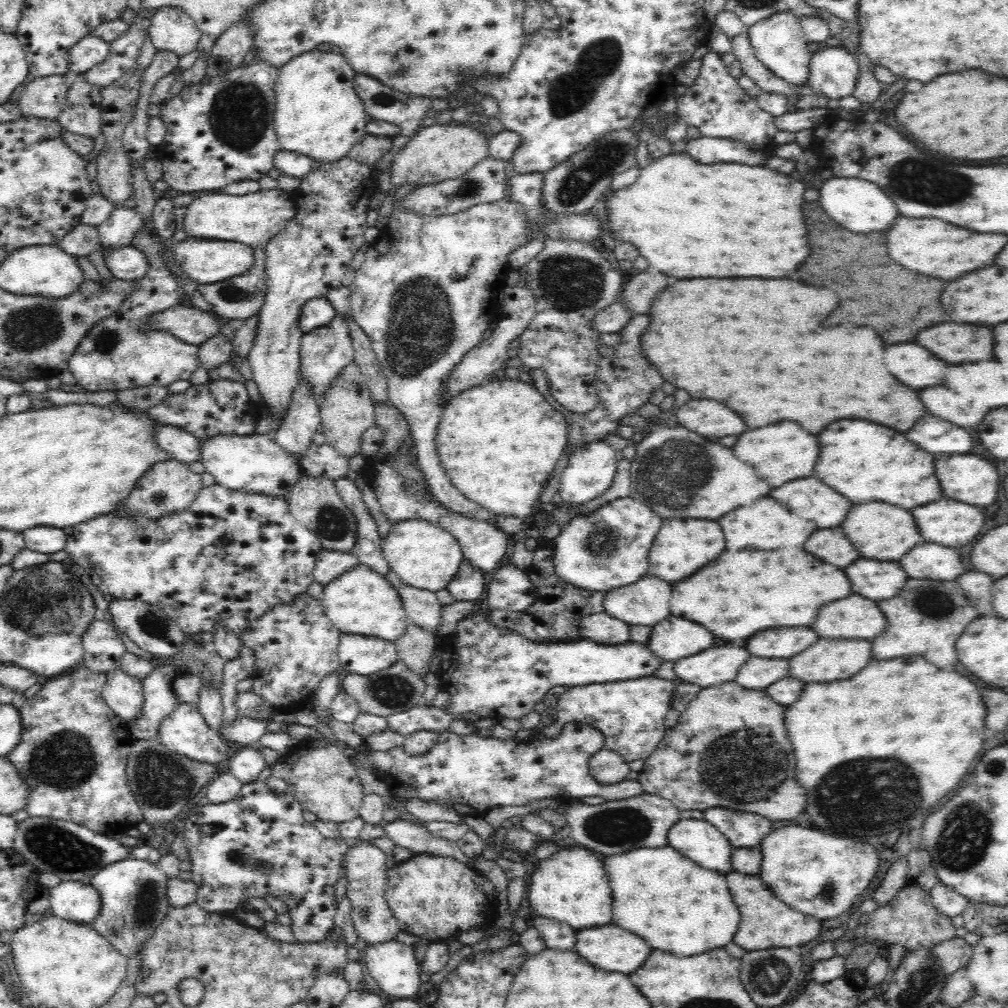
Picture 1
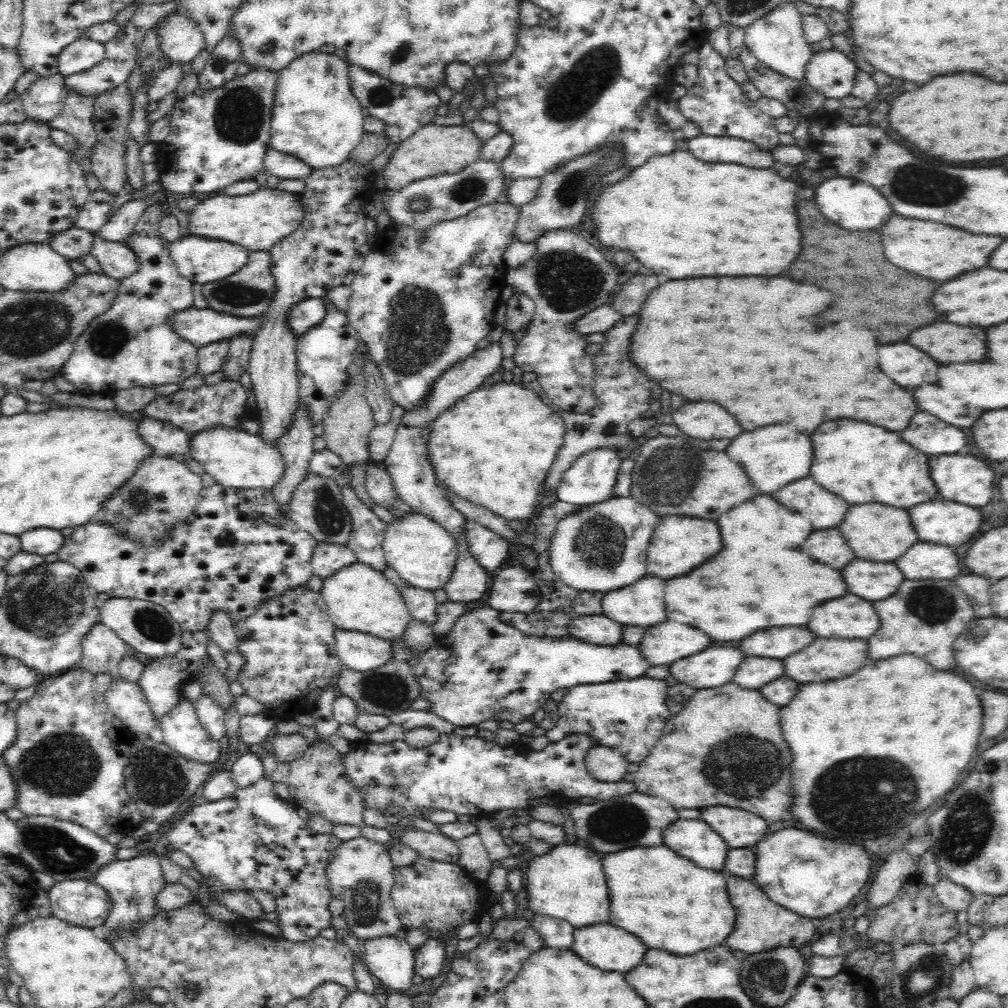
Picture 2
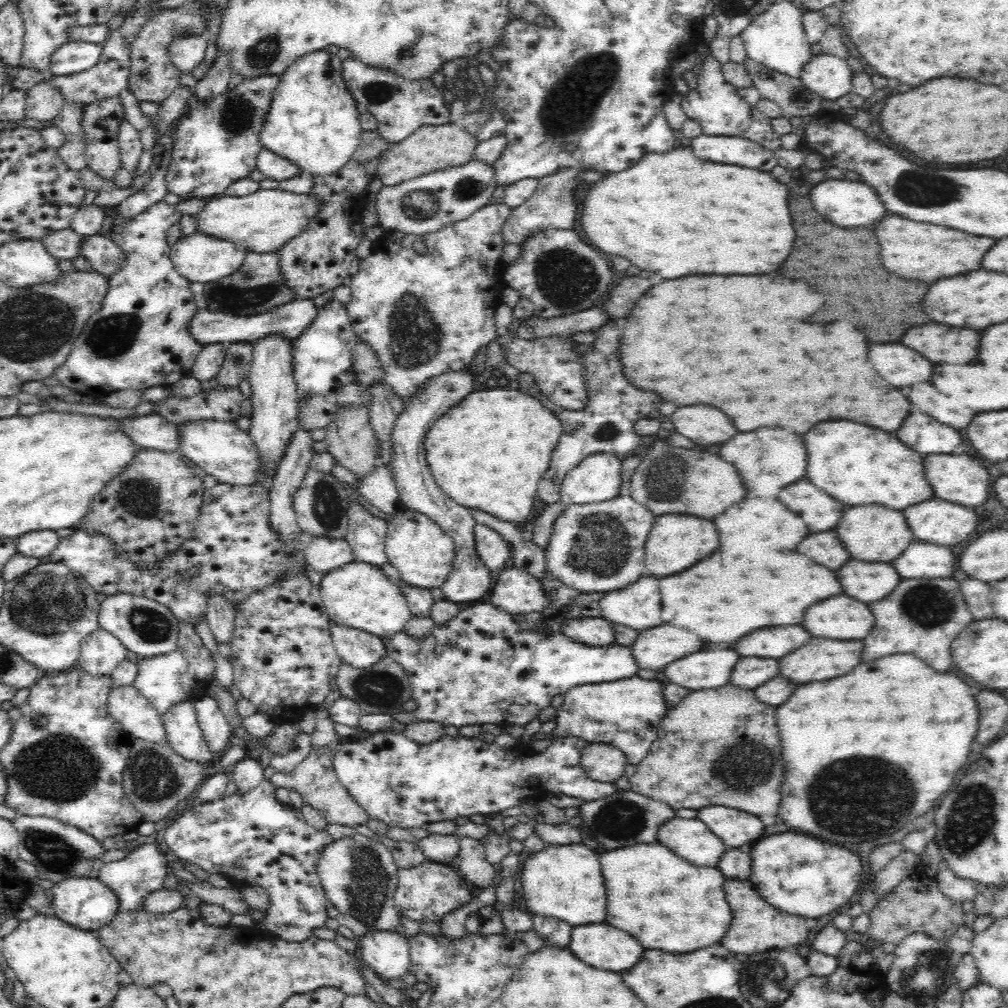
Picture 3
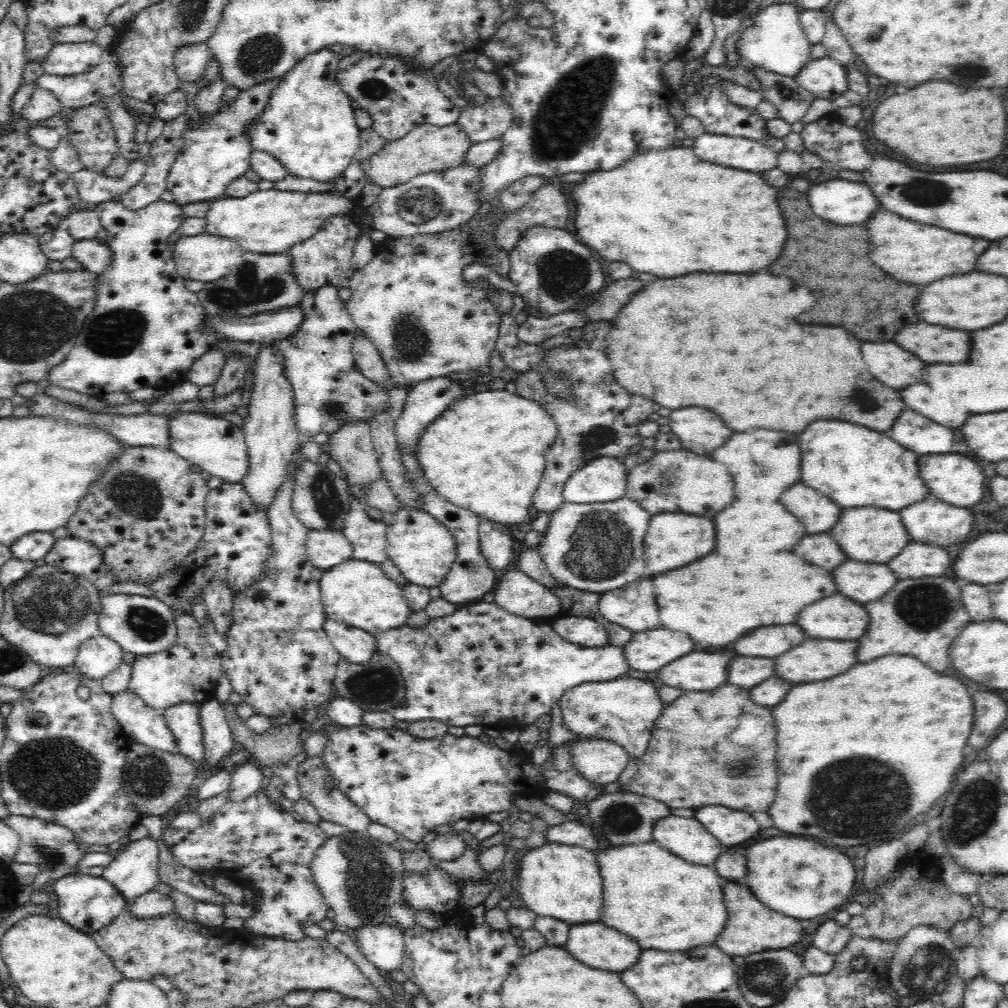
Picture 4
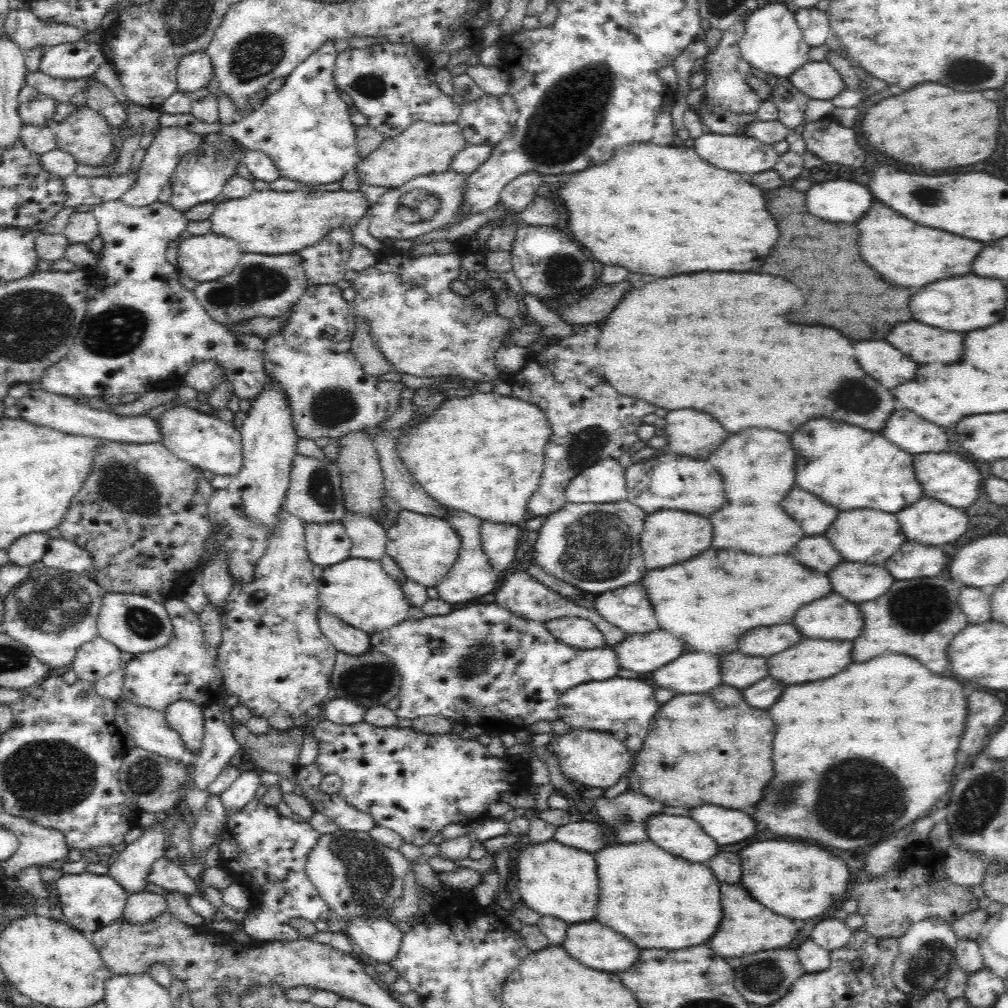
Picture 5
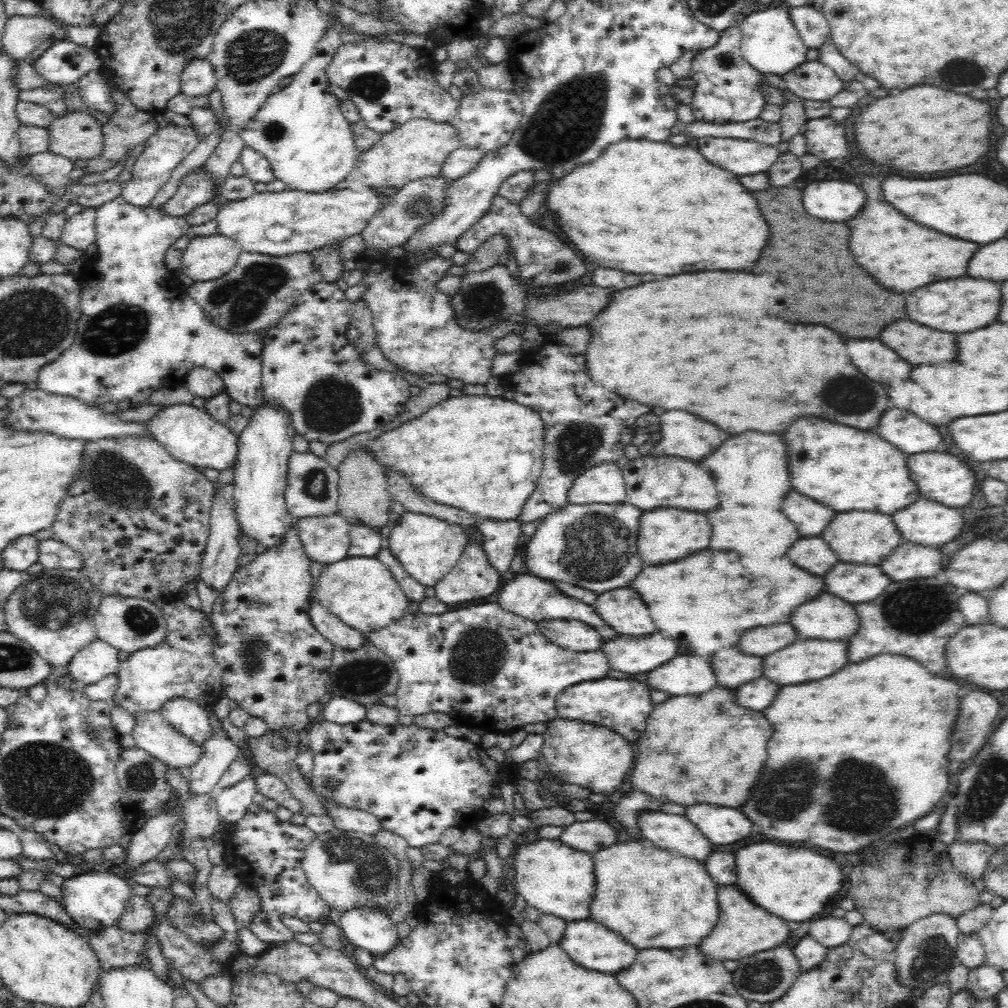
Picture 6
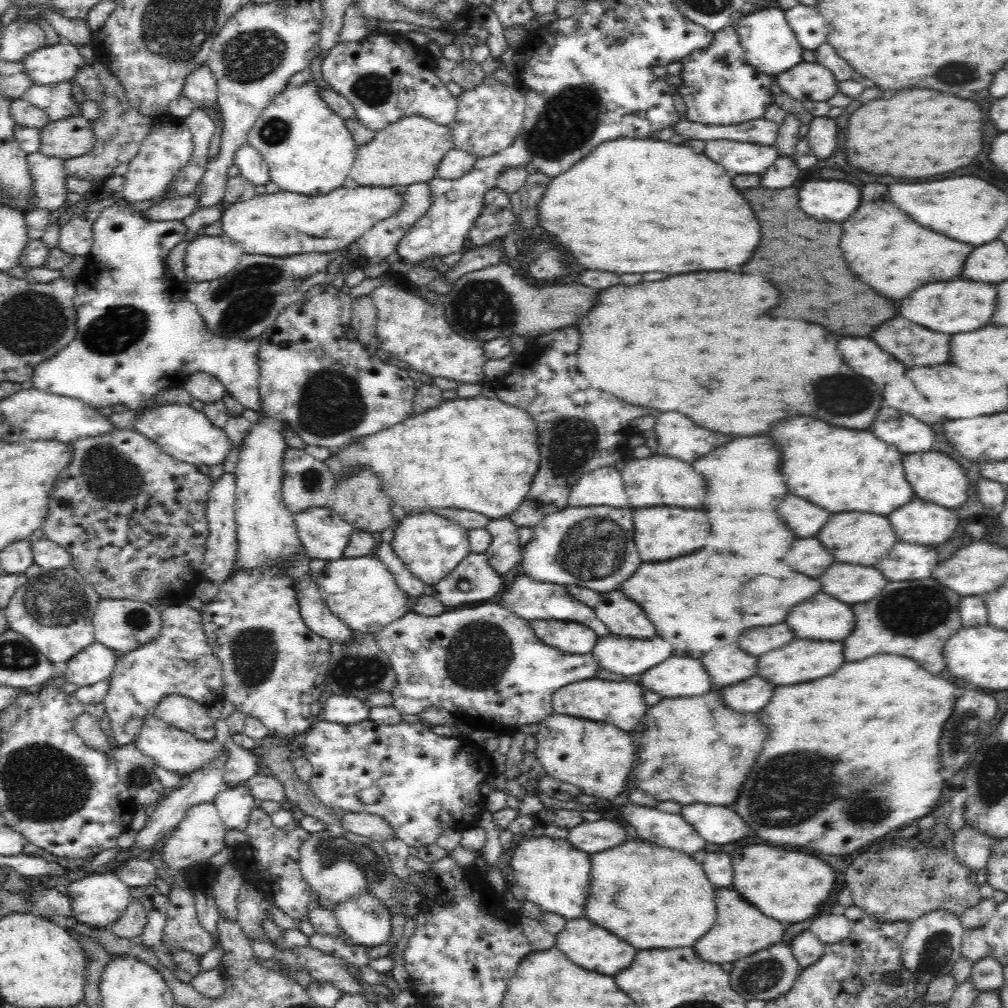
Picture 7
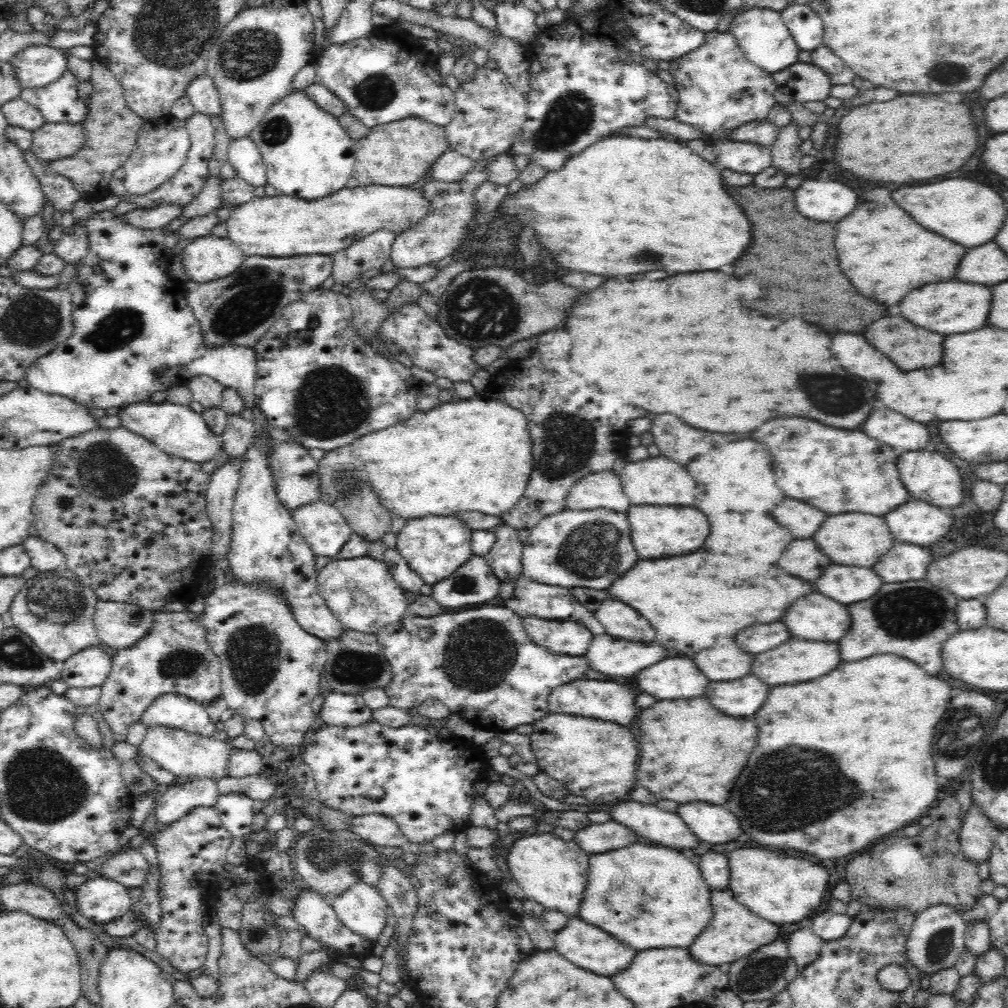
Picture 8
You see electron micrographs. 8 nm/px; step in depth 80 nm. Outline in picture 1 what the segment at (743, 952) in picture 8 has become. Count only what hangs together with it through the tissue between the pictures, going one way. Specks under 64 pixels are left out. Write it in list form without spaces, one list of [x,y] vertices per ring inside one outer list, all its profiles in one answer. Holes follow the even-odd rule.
[[[730,872],[726,874],[726,880],[730,884],[730,892],[742,916],[738,932],[734,934],[734,940],[732,940],[734,944],[752,952],[752,950],[768,950],[768,948],[802,946],[818,936],[821,920],[800,914],[788,908],[786,904],[782,904],[780,900],[776,900],[772,892],[766,890],[766,886],[758,876],[742,876],[738,872]]]

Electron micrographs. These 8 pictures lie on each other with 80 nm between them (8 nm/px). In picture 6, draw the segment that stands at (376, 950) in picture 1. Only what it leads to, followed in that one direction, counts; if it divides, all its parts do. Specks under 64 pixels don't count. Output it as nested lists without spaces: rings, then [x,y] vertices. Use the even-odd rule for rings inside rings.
[[[354,906],[339,918],[344,940],[376,957],[393,949],[398,940],[397,926],[382,909]]]

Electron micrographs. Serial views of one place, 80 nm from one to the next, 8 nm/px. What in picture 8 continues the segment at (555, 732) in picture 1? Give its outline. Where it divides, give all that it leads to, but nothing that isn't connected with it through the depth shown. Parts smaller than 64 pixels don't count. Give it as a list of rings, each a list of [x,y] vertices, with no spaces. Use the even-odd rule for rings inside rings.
[[[573,680],[568,684],[553,688],[547,701],[550,713],[610,720],[610,722],[620,722],[622,726],[628,726],[639,710],[638,707],[634,706],[634,692],[628,686],[620,686],[616,682],[604,682],[604,680]]]

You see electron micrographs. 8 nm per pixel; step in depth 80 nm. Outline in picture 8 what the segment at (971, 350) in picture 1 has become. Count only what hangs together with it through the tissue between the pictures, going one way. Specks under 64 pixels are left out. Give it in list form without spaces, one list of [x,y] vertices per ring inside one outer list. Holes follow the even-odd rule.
[[[886,316],[886,318],[880,318],[872,324],[868,324],[864,338],[878,352],[890,356],[890,360],[900,370],[906,370],[906,372],[918,370],[918,368],[930,368],[934,364],[940,364],[940,360],[942,360],[942,340],[944,340],[944,336],[940,336],[936,332],[928,332],[924,328],[918,328],[918,326],[910,324],[908,320],[904,320],[900,316]]]

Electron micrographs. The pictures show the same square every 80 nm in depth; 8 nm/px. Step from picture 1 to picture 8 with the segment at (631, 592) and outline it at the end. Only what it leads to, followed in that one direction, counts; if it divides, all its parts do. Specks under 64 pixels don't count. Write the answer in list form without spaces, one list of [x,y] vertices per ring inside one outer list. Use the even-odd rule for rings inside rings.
[[[606,598],[595,615],[602,622],[606,634],[610,634],[614,638],[642,642],[642,644],[654,642],[654,628],[642,616],[638,616],[638,612],[634,612],[634,608],[622,604],[618,600]]]

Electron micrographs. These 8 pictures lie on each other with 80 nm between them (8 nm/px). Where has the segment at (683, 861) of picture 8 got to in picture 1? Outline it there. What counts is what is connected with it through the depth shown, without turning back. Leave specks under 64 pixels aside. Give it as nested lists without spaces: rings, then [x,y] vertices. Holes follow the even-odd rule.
[[[671,846],[606,856],[604,870],[614,894],[612,922],[642,936],[656,950],[674,956],[702,954],[726,946],[738,930],[740,912],[732,902],[724,874],[696,866]],[[676,894],[682,898],[674,898]]]

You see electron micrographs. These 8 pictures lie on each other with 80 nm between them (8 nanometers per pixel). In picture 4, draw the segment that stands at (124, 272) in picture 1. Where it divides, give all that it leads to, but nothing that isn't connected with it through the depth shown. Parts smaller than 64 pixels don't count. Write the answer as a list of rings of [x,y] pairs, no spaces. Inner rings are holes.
[[[96,239],[75,241],[72,246],[74,260],[80,262],[82,268],[96,274],[102,274],[110,262],[110,249],[106,243],[100,243]]]

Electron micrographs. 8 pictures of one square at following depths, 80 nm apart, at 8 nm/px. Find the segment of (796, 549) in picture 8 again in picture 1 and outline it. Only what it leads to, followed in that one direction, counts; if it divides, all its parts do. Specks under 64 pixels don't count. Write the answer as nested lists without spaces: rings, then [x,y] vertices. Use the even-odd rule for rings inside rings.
[[[840,526],[814,532],[806,540],[804,548],[806,548],[806,552],[818,556],[820,560],[826,560],[826,564],[834,564],[838,568],[846,568],[856,558],[860,558],[858,552],[848,542],[848,538],[844,536]]]

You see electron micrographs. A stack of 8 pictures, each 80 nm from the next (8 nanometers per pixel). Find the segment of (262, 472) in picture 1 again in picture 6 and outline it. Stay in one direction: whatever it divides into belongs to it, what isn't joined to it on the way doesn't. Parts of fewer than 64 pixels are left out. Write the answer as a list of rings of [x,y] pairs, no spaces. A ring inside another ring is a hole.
[[[174,404],[165,406],[144,422],[148,436],[159,442],[164,450],[176,460],[196,466],[206,466],[214,470],[224,470],[235,464],[238,437],[226,424],[214,420],[205,409],[198,409],[192,404]]]

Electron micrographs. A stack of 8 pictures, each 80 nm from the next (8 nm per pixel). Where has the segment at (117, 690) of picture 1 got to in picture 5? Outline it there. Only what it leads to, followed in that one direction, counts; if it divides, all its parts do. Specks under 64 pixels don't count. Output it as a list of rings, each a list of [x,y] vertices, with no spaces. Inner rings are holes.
[[[123,703],[128,718],[128,735],[135,746],[186,766],[191,766],[195,753],[185,748],[181,736],[170,728],[163,711]]]

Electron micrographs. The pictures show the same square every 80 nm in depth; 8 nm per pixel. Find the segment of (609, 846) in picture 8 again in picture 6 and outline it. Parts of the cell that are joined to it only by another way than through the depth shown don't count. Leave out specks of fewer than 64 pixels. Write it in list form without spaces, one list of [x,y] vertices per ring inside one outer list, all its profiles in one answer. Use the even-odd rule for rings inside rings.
[[[600,819],[576,821],[563,829],[560,840],[582,852],[598,852],[618,842],[617,830]]]

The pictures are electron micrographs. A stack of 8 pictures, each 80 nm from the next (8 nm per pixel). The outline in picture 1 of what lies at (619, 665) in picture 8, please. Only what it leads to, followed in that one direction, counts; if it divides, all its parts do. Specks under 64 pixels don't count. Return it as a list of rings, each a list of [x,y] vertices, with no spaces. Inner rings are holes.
[[[668,616],[664,622],[654,624],[652,632],[650,632],[650,640],[648,640],[648,648],[658,658],[662,658],[664,662],[676,662],[678,658],[686,658],[686,656],[698,654],[698,652],[702,652],[702,650],[706,650],[710,646],[714,646],[714,636],[710,632],[706,632],[706,628],[702,628],[696,622],[676,618],[676,616]]]

